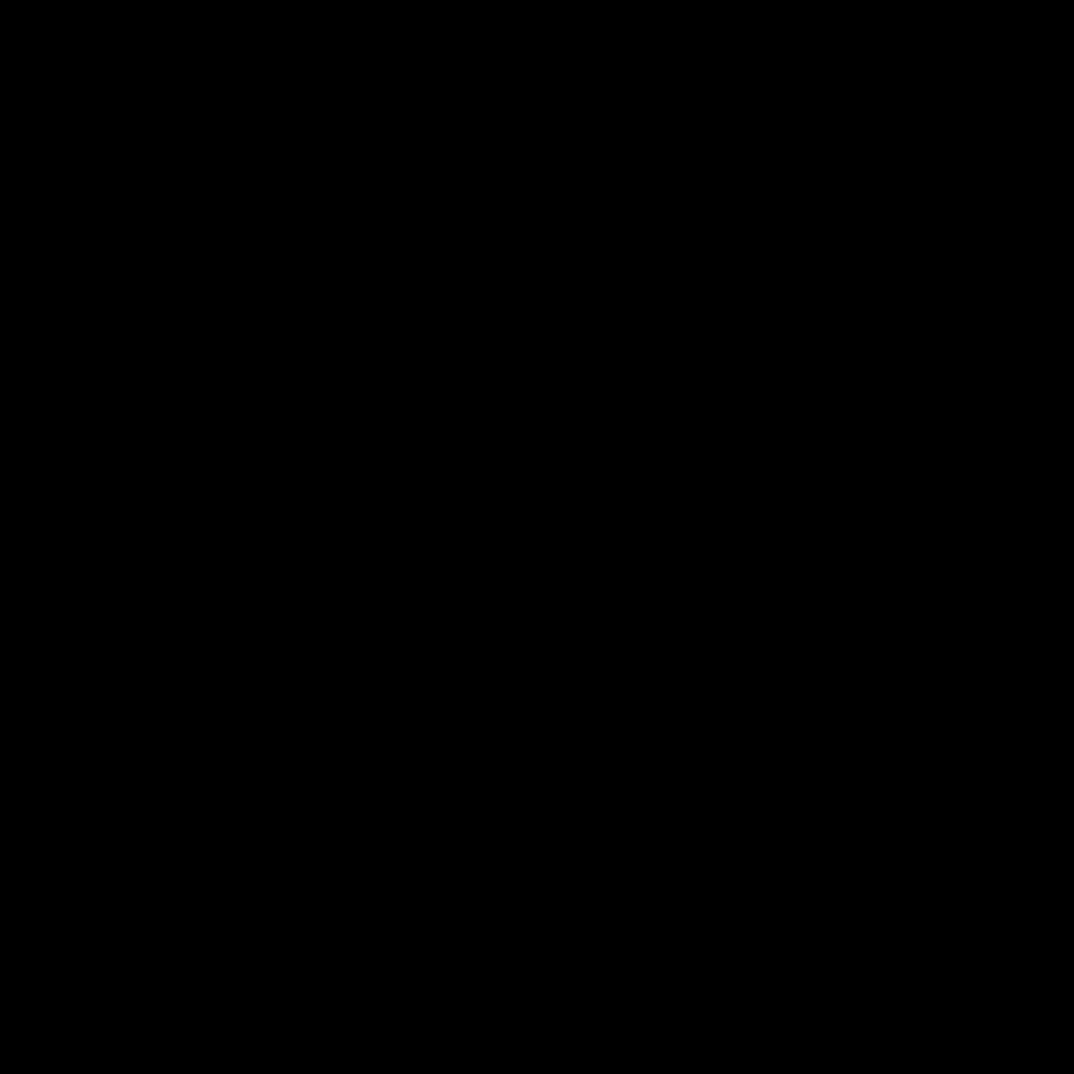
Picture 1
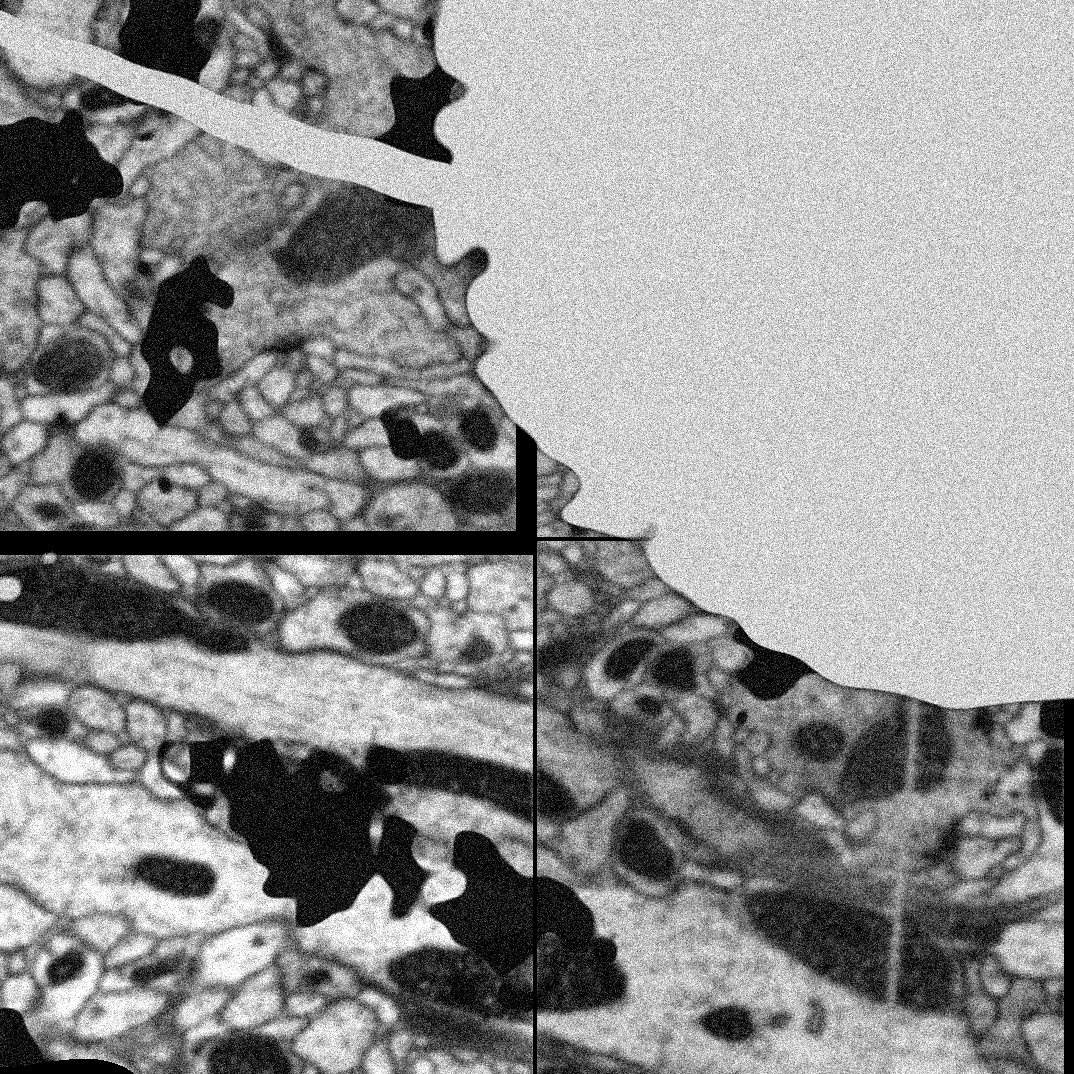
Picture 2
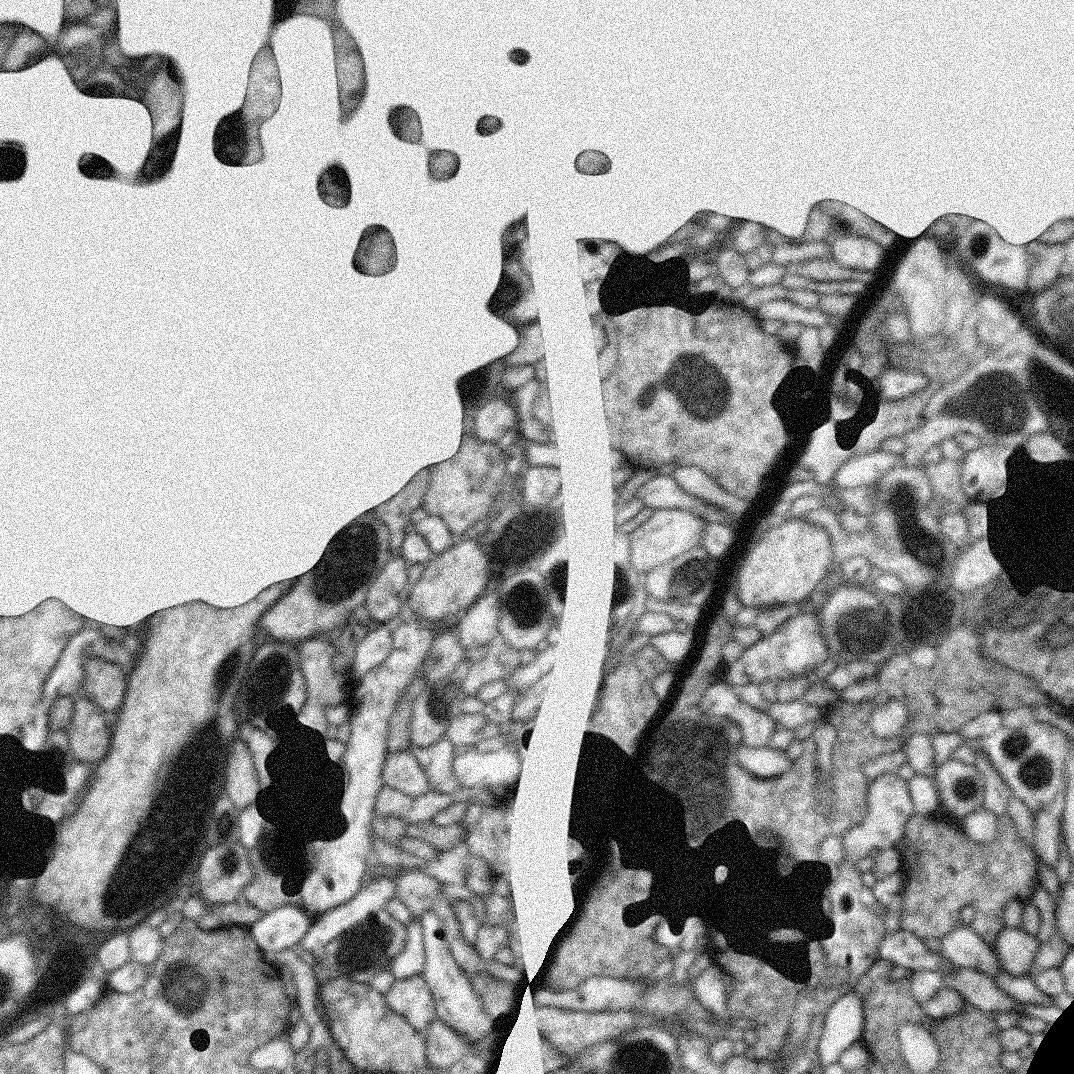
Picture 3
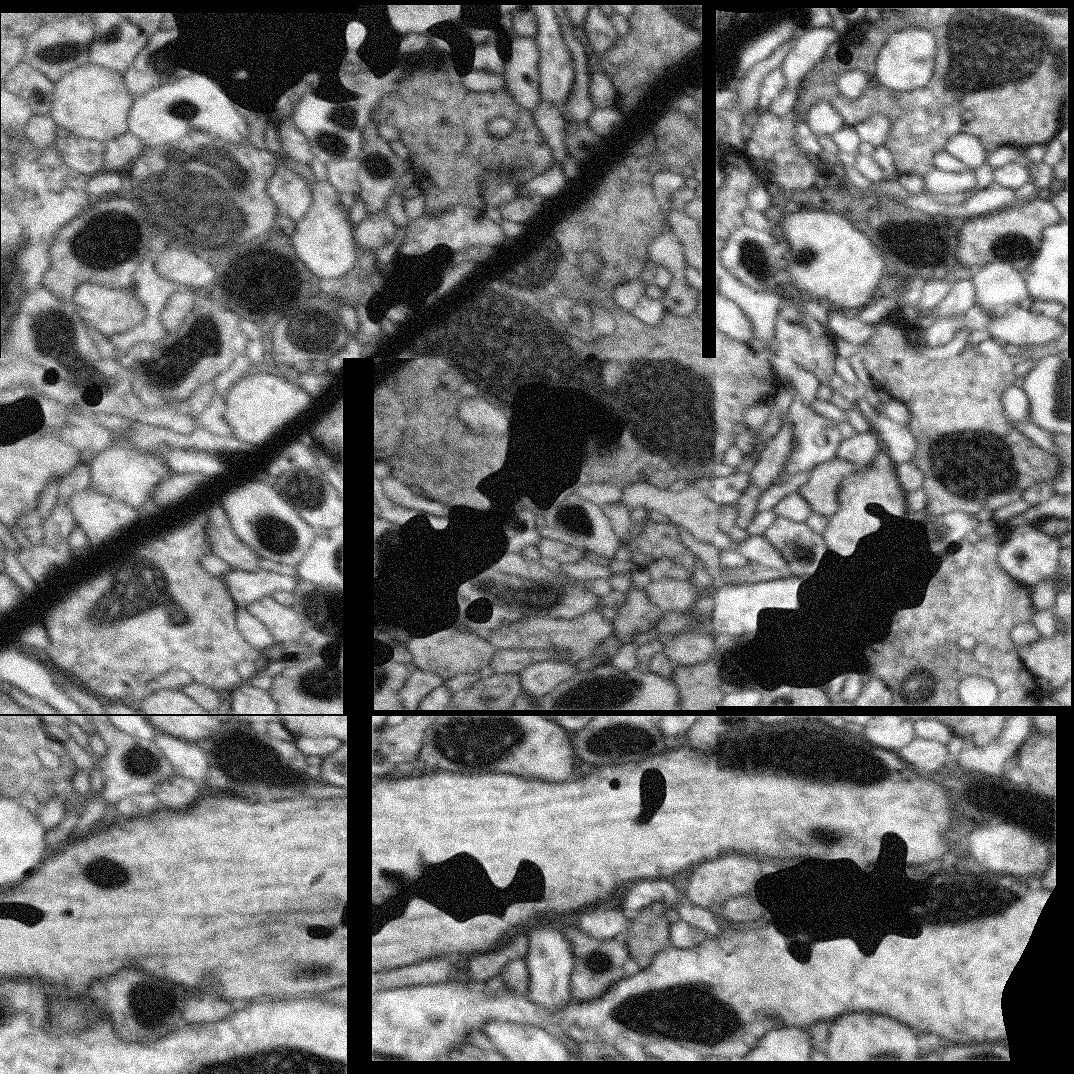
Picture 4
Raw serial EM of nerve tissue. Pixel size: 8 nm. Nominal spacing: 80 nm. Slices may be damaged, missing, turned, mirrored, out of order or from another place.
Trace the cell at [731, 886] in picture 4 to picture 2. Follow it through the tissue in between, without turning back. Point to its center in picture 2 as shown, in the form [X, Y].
[99, 710]

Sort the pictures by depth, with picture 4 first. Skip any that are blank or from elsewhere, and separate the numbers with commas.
4, 3, 2

